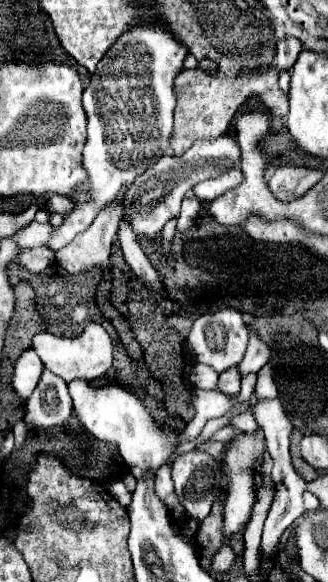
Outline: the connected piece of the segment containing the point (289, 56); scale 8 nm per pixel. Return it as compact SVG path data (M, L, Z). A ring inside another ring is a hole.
M281 38L277 40L277 54L275 54L275 66L277 70L289 70L295 60L297 54L301 52L301 42L297 38Z

